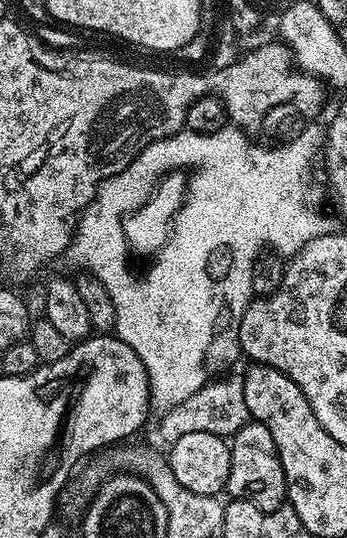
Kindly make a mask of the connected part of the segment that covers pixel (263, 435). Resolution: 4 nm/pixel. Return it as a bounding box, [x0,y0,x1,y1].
[224,422,287,512]

